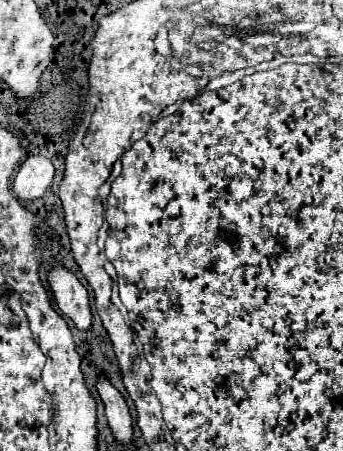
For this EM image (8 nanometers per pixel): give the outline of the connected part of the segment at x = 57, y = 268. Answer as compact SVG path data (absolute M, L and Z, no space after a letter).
M54 260L50 264L48 284L60 312L66 318L70 318L80 330L88 330L92 324L88 290L80 284L80 280L70 270L66 270L66 266L60 260Z

